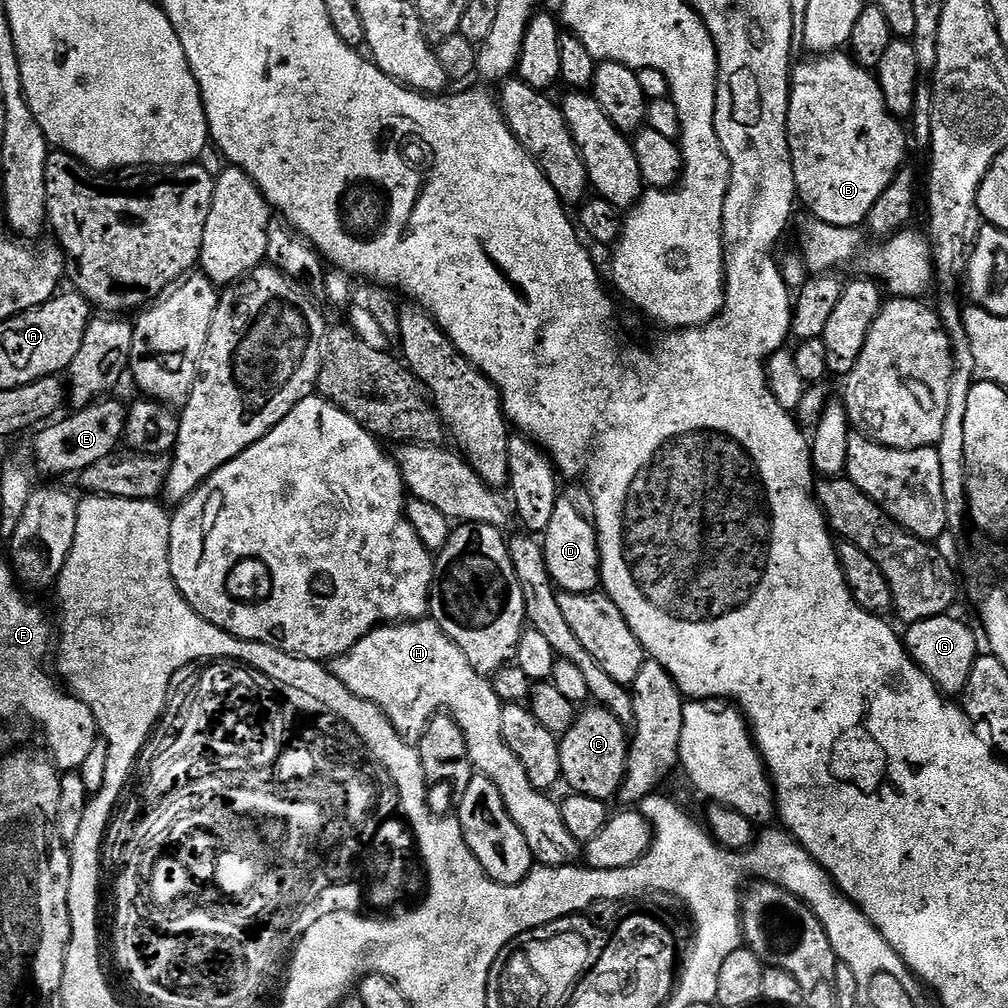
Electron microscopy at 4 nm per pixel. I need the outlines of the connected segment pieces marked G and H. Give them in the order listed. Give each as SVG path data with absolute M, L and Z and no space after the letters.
M952 614L919 620L907 625L906 631L902 639L912 661L935 682L945 697L959 697L970 682L970 670L974 670L978 655L975 634L962 621L955 620Z
M431 618L423 620L405 620L403 622L393 622L391 624L381 624L379 628L374 628L367 632L360 641L355 644L350 651L344 653L342 656L337 656L331 661L330 671L334 673L340 681L347 686L354 694L358 694L358 698L366 698L370 702L374 702L374 706L378 706L382 710L382 714L394 726L394 730L398 730L398 734L403 740L409 742L419 741L420 735L426 730L433 718L441 715L441 713L452 716L462 730L462 734L466 738L466 746L468 747L468 756L472 760L472 767L479 775L488 776L490 782L494 782L494 786L498 786L498 794L502 794L502 802L506 806L506 810L510 814L510 818L518 826L518 830L522 830L522 834L526 838L526 842L532 851L533 861L539 862L541 865L549 868L563 868L565 866L572 866L581 859L582 845L574 838L574 834L570 834L570 830L566 830L566 822L562 822L562 814L560 813L560 805L554 799L551 800L551 795L545 794L541 789L535 788L530 782L530 778L526 775L526 766L522 766L522 762L518 762L518 758L514 754L514 750L510 750L510 746L504 741L502 734L502 710L504 704L498 698L498 694L494 694L492 689L492 682L489 677L480 675L478 670L474 670L474 666L470 666L470 662L466 658L466 654L462 654L462 650L458 650L458 646L449 636L441 630L440 625Z

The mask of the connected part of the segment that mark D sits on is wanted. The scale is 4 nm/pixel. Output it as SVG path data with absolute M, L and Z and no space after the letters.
M567 494L561 495L556 504L554 518L550 518L550 526L548 531L543 533L542 543L544 545L544 561L548 567L548 573L552 583L556 585L560 592L582 594L583 592L597 591L600 584L600 543L596 541L596 526L586 515L585 509L583 512Z

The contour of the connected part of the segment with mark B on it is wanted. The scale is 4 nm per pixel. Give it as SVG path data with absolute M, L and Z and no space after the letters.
M841 50L839 52L829 52L827 54L817 55L815 58L808 58L805 64L797 63L795 67L791 69L790 72L790 91L788 93L788 145L790 146L790 158L792 159L792 165L794 166L794 182L796 183L796 194L801 205L804 204L811 215L817 216L822 222L827 224L833 224L839 228L856 228L857 226L863 225L867 221L868 215L870 214L870 206L874 206L874 202L878 202L878 197L881 196L882 190L886 190L886 186L890 186L890 182L896 175L900 173L900 169L905 167L906 160L904 160L904 155L908 152L908 140L910 144L910 136L904 128L901 121L893 114L893 112L886 106L886 98L882 98L882 90L880 89L880 83L877 82L875 75L869 69L863 68L861 64L857 64L855 60L852 59L851 55L847 51Z

